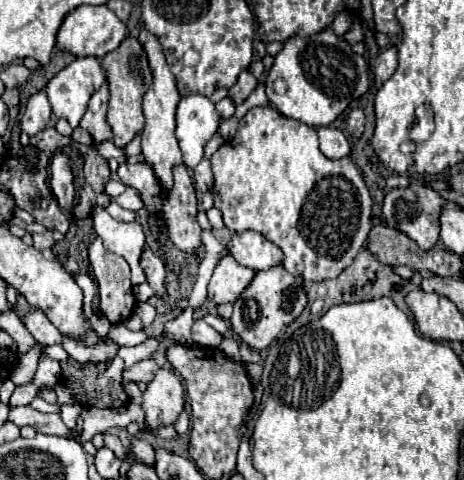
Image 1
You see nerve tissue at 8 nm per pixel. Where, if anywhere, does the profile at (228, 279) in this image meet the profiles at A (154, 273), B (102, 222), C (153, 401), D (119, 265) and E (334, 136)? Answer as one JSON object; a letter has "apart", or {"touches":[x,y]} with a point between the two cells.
{"A":"apart","B":"apart","C":"apart","D":"apart","E":"apart"}

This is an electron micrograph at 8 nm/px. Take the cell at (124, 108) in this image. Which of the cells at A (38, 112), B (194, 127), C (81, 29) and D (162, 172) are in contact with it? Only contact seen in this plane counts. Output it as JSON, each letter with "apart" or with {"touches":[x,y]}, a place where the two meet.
{"A":"apart","B":"apart","C":{"touches":[115,48]},"D":{"touches":[149,86]}}

